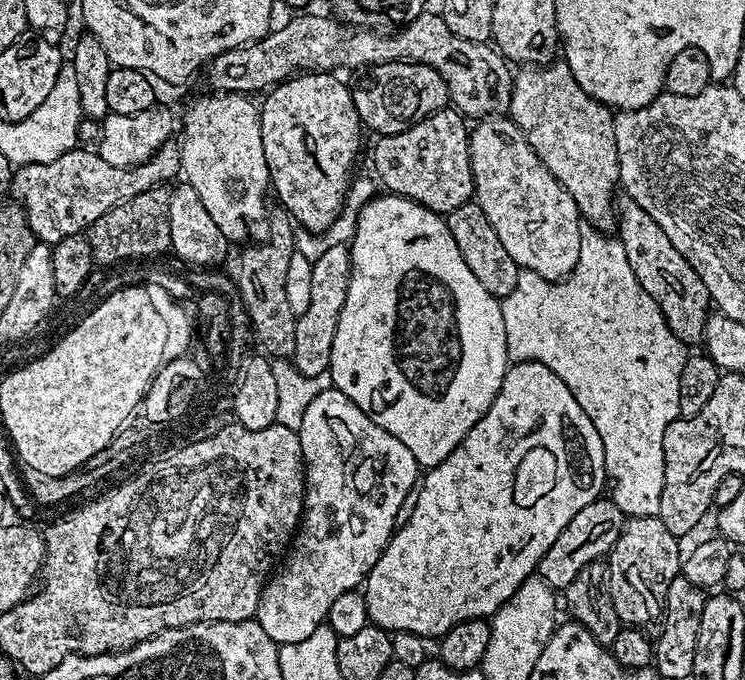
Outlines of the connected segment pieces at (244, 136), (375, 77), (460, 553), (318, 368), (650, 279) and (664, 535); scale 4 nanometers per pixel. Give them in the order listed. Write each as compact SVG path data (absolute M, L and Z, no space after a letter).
M244 94L204 96L184 120L184 140L180 144L183 179L202 198L202 206L230 242L248 236L248 224L260 224L268 212L272 179L268 173L266 150L262 150L260 110Z
M396 60L385 64L374 64L351 85L352 101L360 116L361 125L377 137L402 134L431 112L449 107L447 84L438 70L428 65L412 63L411 60Z
M522 360L513 363L507 374L502 378L502 386L486 414L482 414L480 421L458 442L455 450L445 460L438 462L438 466L427 469L423 473L418 484L418 491L410 504L410 511L406 519L392 534L392 539L384 548L384 553L378 558L378 562L369 571L366 583L362 591L364 601L368 607L368 618L377 628L386 628L389 633L409 632L425 638L439 638L445 636L458 622L463 620L482 620L495 616L496 611L514 595L524 581L529 579L539 569L540 560L554 546L554 538L566 530L570 518L582 510L582 506L590 506L590 502L601 499L606 488L604 474L604 451L602 450L602 438L598 438L598 430L594 430L594 422L578 406L578 398L570 394L570 386L550 370L550 366L542 366L537 360Z
M347 243L332 244L320 257L312 260L314 282L310 286L310 306L299 313L296 322L296 341L290 357L291 363L306 376L328 372L330 354L334 346L334 334L338 330L338 318L346 302L348 279L352 273L352 254Z
M621 195L618 200L618 236L619 243L624 245L623 259L630 262L632 273L638 278L642 290L654 298L654 302L662 310L670 330L684 341L685 345L703 341L704 327L710 315L710 297L706 290L706 282L698 278L694 266L674 250L670 238L638 206L638 202L631 200L629 196Z
M659 516L625 519L622 534L606 557L610 602L614 602L614 610L618 610L621 625L648 630L661 619L670 582L681 575L680 544L678 537L666 530Z

